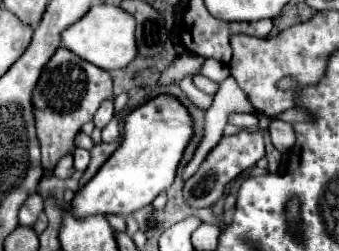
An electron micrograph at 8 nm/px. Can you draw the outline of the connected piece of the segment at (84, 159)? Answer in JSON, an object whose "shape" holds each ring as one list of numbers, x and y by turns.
{"shape":[[76,149,74,151,74,167,76,171,84,171,90,163,90,151,88,149]]}

